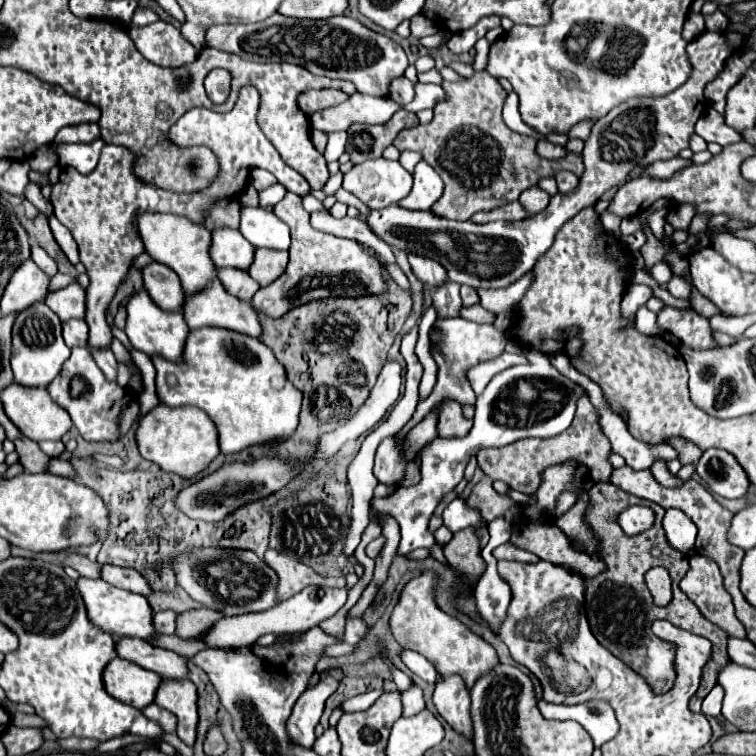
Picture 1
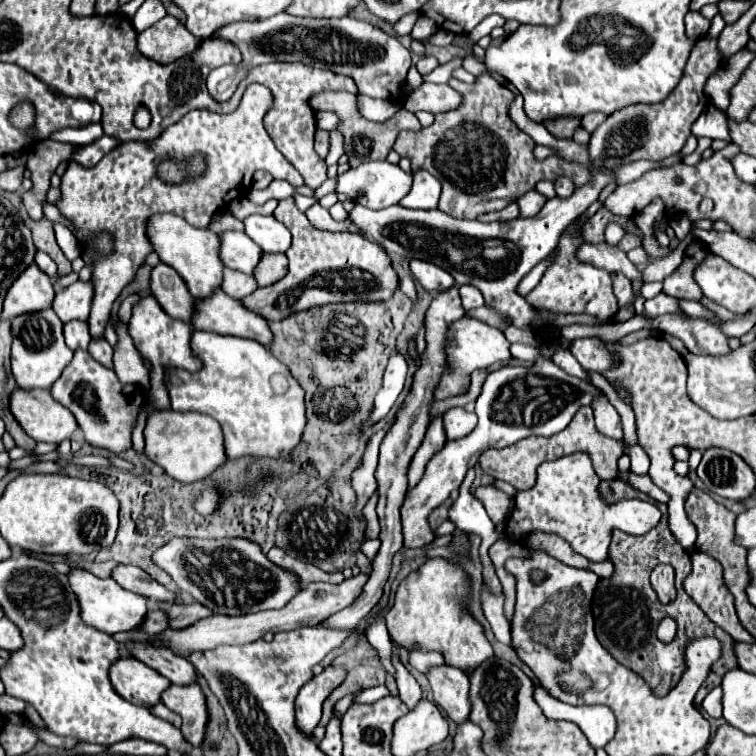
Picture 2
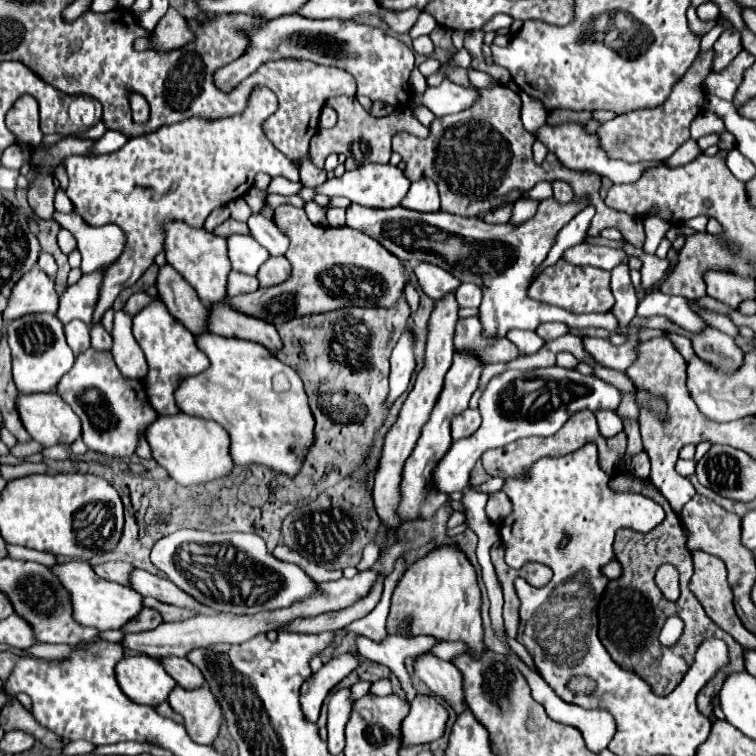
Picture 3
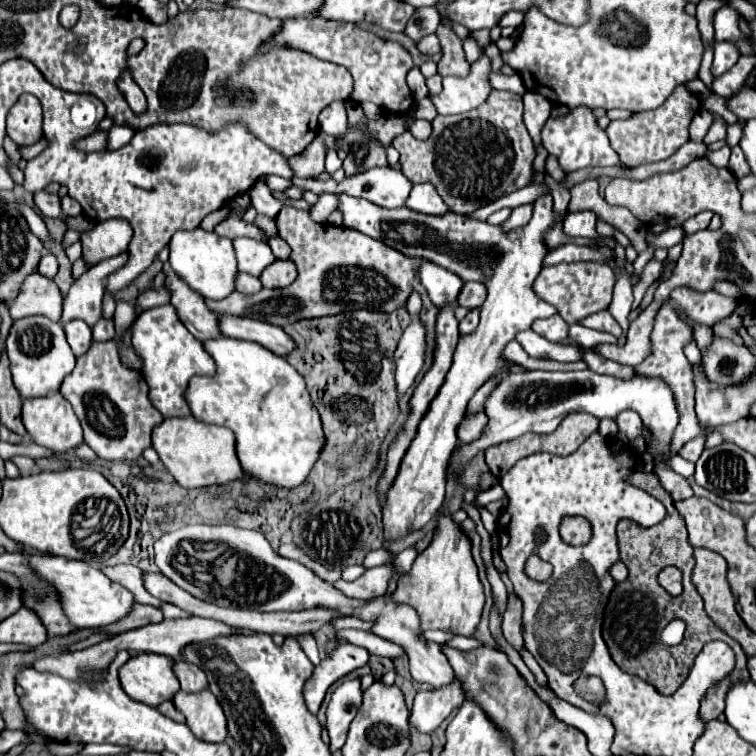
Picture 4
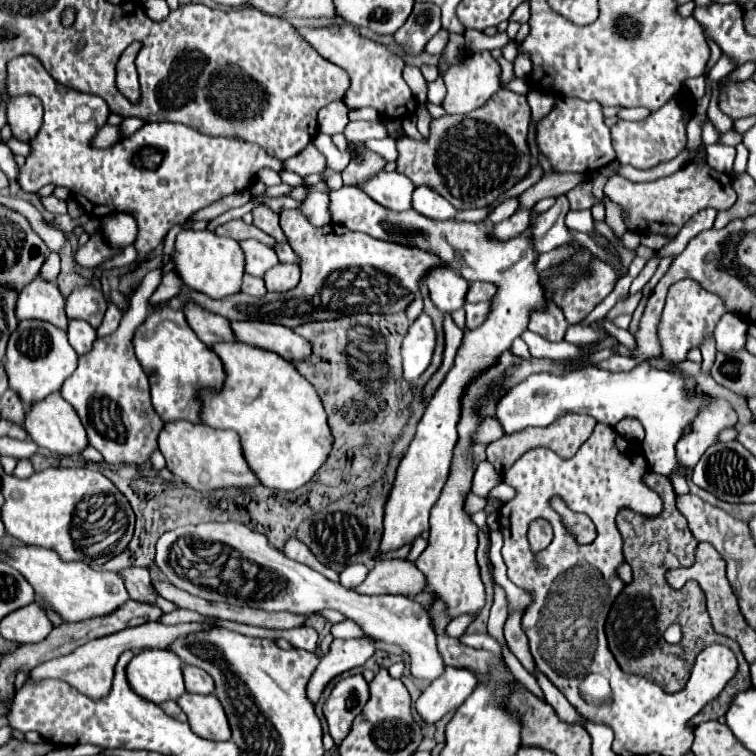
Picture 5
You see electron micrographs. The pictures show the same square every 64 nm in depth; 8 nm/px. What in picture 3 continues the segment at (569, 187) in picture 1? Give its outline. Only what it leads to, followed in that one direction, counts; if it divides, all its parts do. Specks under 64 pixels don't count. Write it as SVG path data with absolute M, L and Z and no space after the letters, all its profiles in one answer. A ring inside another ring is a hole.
M556 180L556 182L552 182L552 188L554 188L554 198L558 202L564 202L566 204L566 202L570 202L574 198L574 192L572 192L572 188L570 188L568 182Z

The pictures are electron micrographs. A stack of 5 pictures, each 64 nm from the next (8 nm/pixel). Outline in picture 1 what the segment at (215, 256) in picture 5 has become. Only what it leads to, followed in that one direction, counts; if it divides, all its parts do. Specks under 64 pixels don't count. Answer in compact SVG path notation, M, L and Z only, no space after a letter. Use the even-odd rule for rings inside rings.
M138 214L136 224L144 242L144 252L152 260L170 266L178 274L184 294L200 292L208 286L208 282L212 282L212 278L216 278L216 266L208 256L210 230L176 214Z

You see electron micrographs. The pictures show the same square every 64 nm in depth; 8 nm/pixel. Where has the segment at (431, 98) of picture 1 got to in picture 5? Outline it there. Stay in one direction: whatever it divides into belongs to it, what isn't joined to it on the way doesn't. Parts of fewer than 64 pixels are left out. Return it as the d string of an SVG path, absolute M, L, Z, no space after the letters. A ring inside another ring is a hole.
M480 52L480 54L468 54L466 60L460 66L452 66L448 68L448 72L444 74L444 84L446 84L446 98L442 102L442 108L446 110L446 114L468 114L476 108L480 108L482 104L486 104L486 100L500 90L500 66L498 62L490 56L490 52Z

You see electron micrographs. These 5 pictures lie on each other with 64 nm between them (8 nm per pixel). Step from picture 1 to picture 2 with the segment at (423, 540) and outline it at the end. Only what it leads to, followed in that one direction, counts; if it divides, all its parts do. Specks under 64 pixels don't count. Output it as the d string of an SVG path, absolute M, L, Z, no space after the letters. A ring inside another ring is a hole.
M512 344L510 354L522 360L534 362L532 366L508 366L502 370L492 372L482 392L476 400L476 428L460 438L460 440L446 440L444 446L428 460L426 472L414 488L406 490L400 516L402 516L402 534L404 534L404 548L422 548L434 540L434 532L428 524L428 516L434 508L438 508L452 490L460 488L466 470L478 462L480 452L490 448L506 448L522 438L534 436L554 436L562 432L576 410L592 402L592 396L598 392L594 386L568 376L562 368L558 368L550 358L544 358L536 346L528 344Z

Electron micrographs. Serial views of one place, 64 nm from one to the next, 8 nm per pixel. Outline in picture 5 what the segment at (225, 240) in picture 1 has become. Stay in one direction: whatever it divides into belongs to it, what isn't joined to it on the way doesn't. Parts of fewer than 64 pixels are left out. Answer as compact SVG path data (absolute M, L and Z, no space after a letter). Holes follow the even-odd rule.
M242 240L238 242L242 252L244 252L244 270L252 276L264 276L264 272L272 266L278 264L278 256L276 252L258 242L258 240Z

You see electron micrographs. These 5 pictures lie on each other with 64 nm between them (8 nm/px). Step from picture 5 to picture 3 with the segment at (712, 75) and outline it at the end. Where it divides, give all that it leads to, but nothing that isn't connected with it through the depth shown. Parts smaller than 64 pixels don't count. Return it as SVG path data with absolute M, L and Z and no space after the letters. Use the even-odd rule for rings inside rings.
M734 28L724 30L714 44L714 70L726 68L742 50L742 34Z

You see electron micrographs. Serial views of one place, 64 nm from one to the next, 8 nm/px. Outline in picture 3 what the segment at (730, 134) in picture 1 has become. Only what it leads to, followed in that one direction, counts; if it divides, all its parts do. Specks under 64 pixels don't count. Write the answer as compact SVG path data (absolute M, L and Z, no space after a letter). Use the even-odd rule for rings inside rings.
M702 110L694 118L694 122L690 126L690 134L692 134L694 140L702 138L704 134L722 134L724 130L726 130L724 128L724 122L714 112L710 112L710 110Z

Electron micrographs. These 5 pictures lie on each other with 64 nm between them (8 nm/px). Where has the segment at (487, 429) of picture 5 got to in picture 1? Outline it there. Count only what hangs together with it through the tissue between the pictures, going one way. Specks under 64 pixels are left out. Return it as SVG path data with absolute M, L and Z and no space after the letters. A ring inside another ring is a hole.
M446 398L438 404L438 422L436 422L436 432L440 438L464 437L472 428L472 420L466 420L462 416L462 406Z

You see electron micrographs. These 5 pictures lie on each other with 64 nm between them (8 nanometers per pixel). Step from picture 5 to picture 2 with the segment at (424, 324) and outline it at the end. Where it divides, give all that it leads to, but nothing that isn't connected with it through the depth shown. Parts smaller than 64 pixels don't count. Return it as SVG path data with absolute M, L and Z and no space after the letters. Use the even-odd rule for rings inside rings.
M392 354L390 360L388 360L388 366L386 366L386 372L384 372L384 380L382 380L382 388L380 392L376 394L374 398L374 406L368 414L368 418L364 420L364 428L370 428L374 426L376 422L380 422L388 412L390 408L394 406L396 398L400 396L402 388L404 388L404 382L406 382L406 370L408 370L408 362L406 362L406 356L402 354Z

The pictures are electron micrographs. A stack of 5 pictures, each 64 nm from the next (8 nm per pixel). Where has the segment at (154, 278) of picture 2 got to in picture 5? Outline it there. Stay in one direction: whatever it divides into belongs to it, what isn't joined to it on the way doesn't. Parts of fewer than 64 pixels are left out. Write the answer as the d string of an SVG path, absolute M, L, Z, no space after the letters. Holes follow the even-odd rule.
M186 302L182 308L188 326L196 332L196 336L206 344L212 346L216 342L232 342L232 330L230 330L230 322L224 320L222 316L216 316L208 310L204 310L202 306L194 304L194 302Z

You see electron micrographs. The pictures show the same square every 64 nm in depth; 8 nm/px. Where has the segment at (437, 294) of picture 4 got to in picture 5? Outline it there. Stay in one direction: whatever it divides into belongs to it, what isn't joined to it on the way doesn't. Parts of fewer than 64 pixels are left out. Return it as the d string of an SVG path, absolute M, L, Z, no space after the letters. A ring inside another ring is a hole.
M436 266L426 272L424 284L430 290L430 300L436 304L440 312L454 312L464 306L464 296L468 290L468 280L460 276L460 272L452 272L452 268Z

